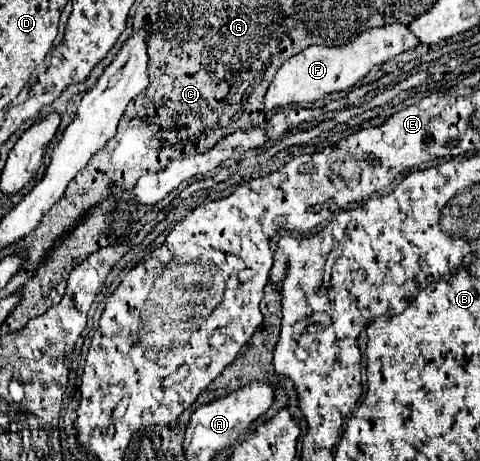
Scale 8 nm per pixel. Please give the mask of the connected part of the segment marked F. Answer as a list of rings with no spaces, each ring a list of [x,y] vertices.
[[[394,23],[384,25],[378,29],[370,29],[362,35],[358,35],[352,43],[344,47],[320,47],[310,45],[302,53],[288,59],[278,73],[274,75],[274,81],[270,83],[266,95],[264,95],[264,111],[272,111],[276,107],[292,105],[292,103],[314,103],[320,99],[326,99],[330,93],[346,91],[360,83],[368,75],[368,71],[376,65],[386,63],[388,59],[414,49],[418,45],[418,39],[408,31],[406,25]]]

